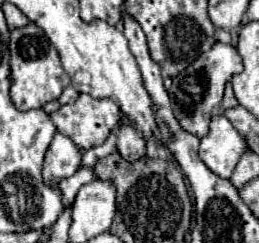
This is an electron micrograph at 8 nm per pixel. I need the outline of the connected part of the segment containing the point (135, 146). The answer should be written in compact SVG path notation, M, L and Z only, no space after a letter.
M129 123L121 125L121 129L119 129L117 147L119 147L121 157L131 161L131 163L145 157L145 139Z

